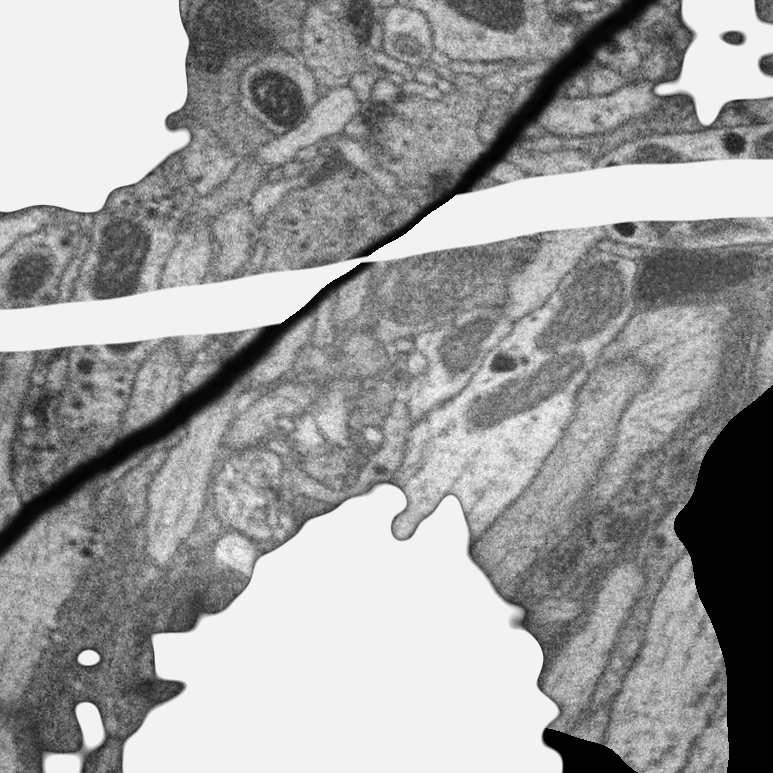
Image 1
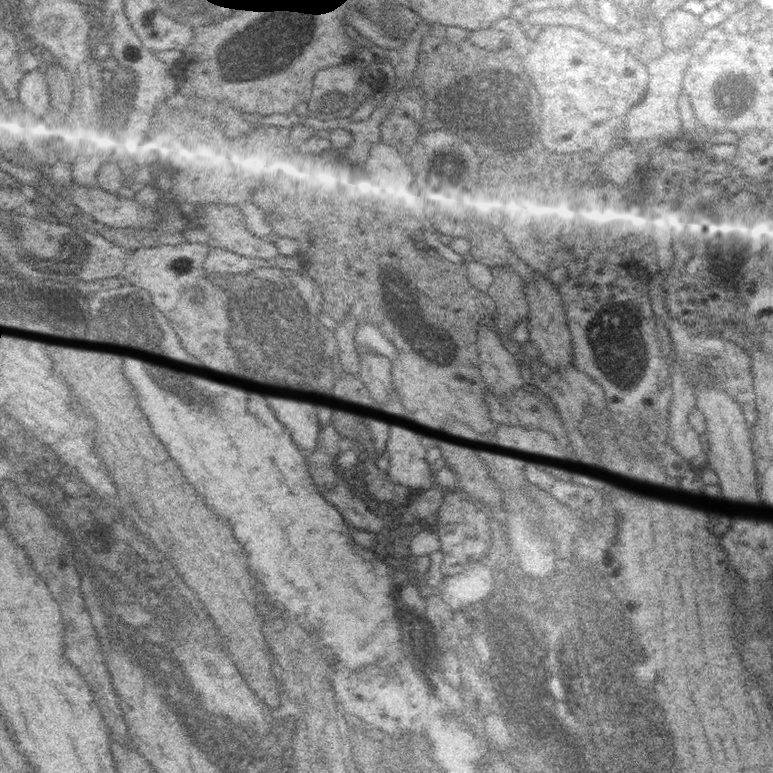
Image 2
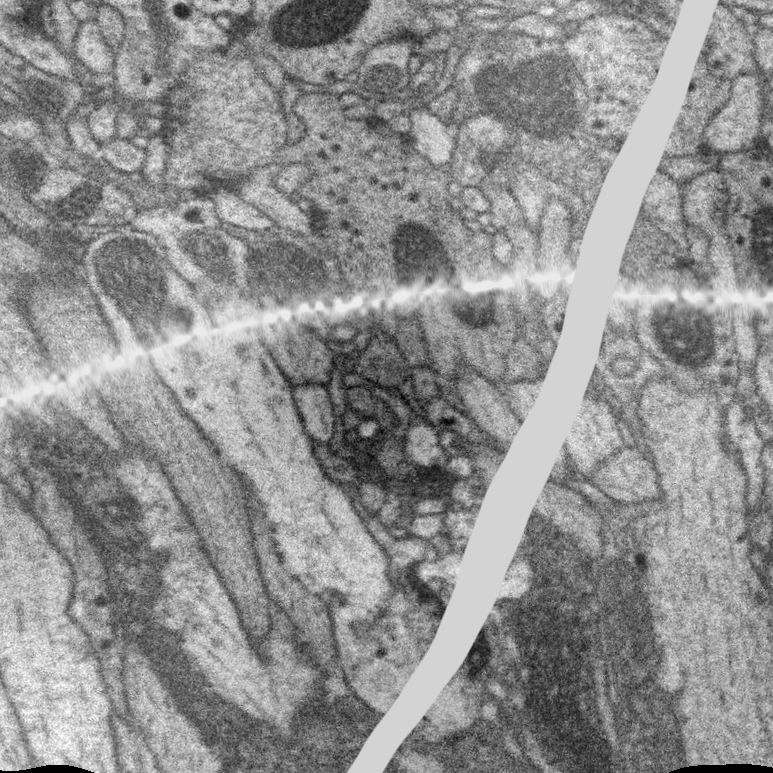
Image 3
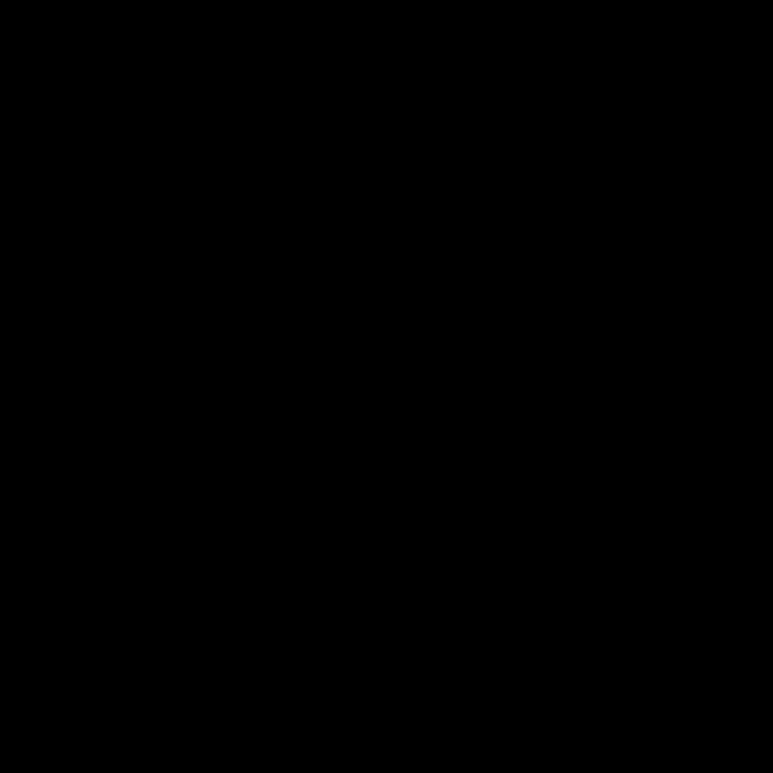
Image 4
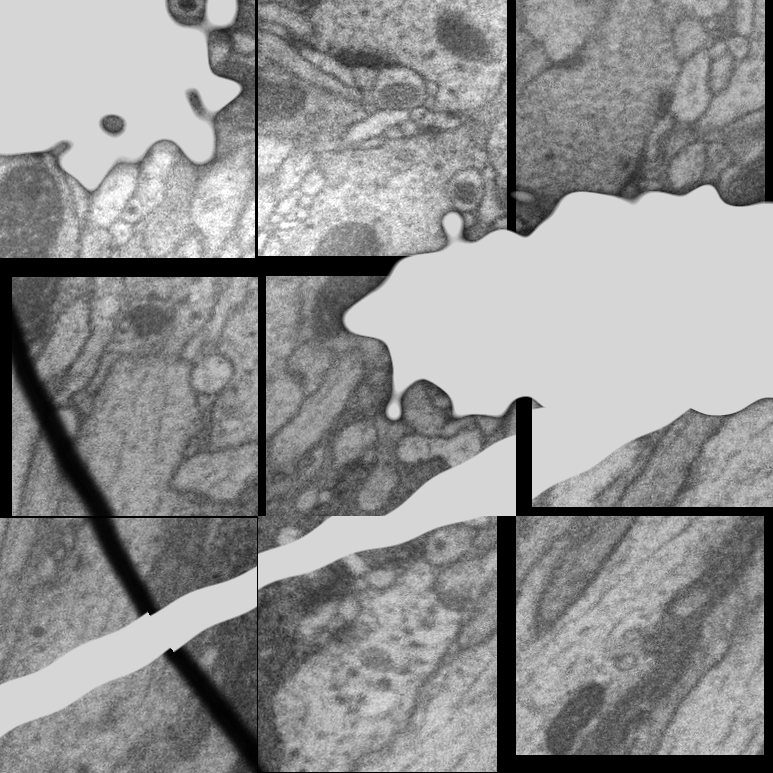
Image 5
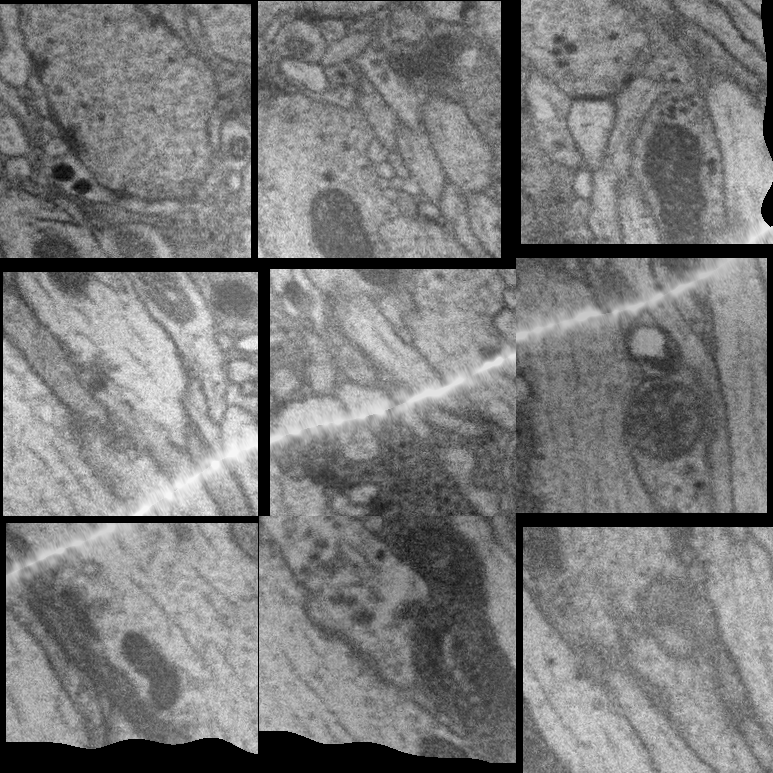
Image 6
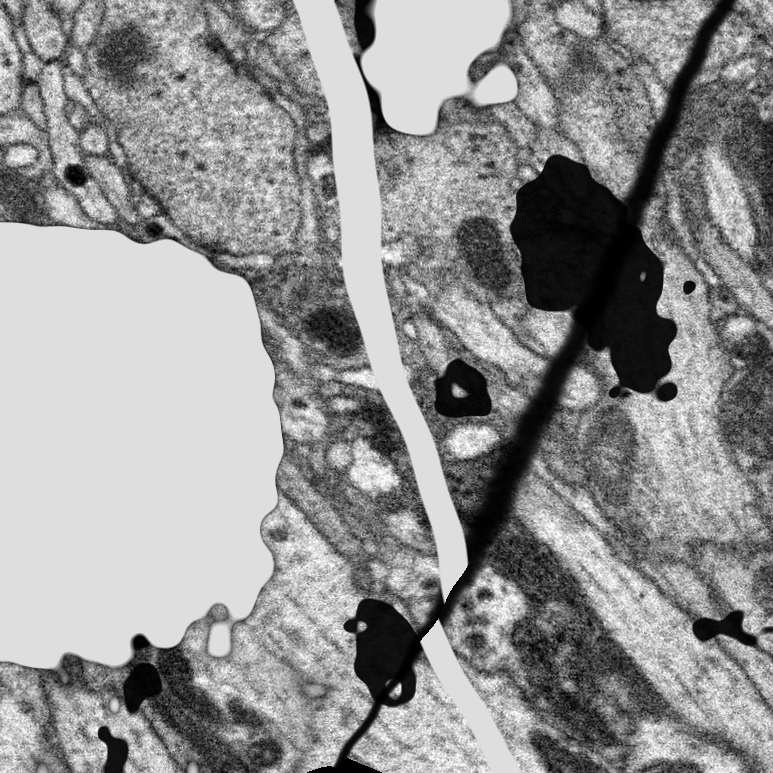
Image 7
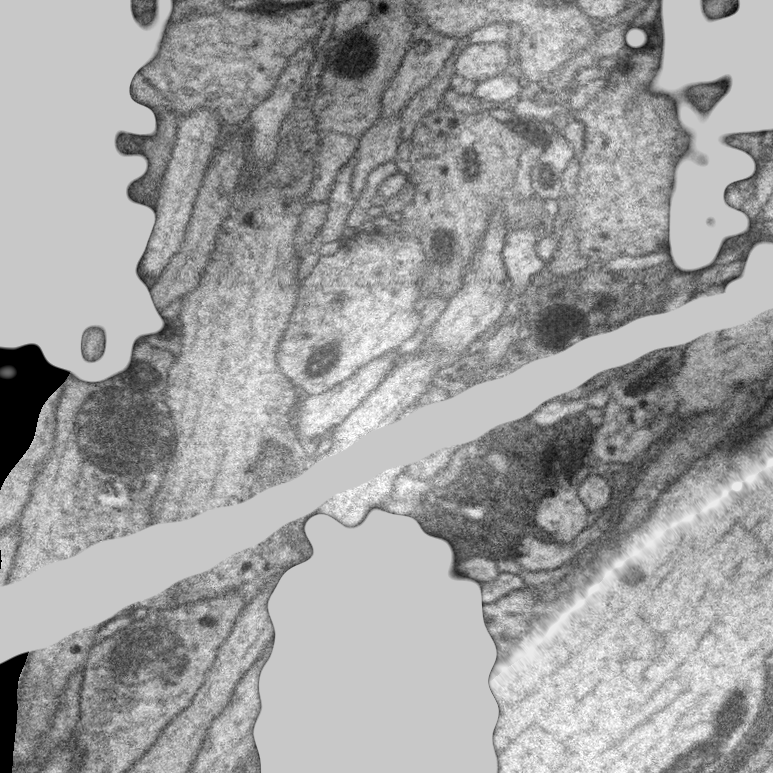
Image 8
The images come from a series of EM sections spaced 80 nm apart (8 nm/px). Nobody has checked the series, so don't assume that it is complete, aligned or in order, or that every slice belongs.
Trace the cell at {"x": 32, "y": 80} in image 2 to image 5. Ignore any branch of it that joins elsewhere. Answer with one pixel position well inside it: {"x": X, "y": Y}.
{"x": 691, "y": 95}

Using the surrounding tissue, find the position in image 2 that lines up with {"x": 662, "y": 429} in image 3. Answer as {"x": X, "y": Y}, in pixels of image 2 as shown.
{"x": 605, "y": 445}

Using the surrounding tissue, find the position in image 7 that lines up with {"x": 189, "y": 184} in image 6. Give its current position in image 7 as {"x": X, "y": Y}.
{"x": 278, "y": 228}

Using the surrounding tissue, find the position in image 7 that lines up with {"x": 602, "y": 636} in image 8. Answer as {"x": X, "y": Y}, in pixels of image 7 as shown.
{"x": 303, "y": 591}

